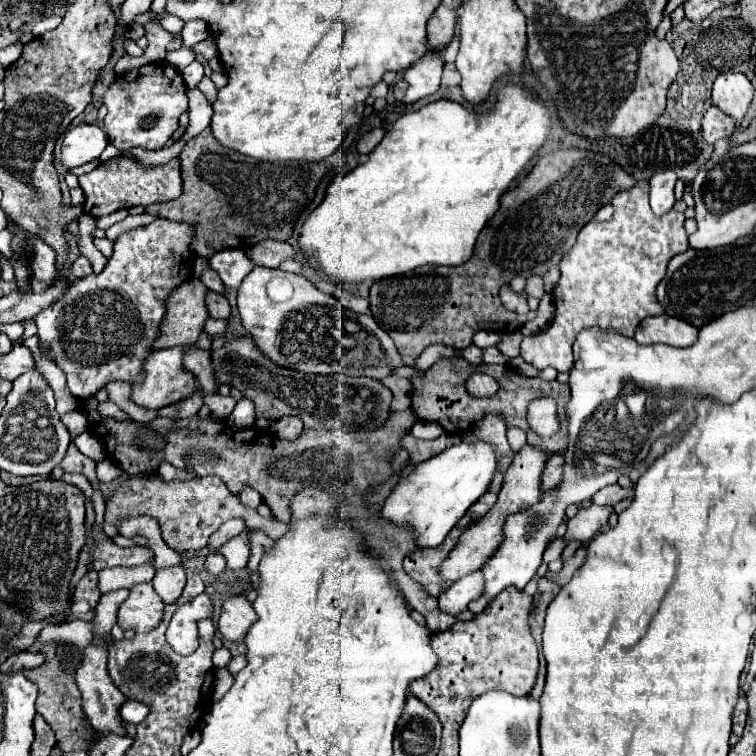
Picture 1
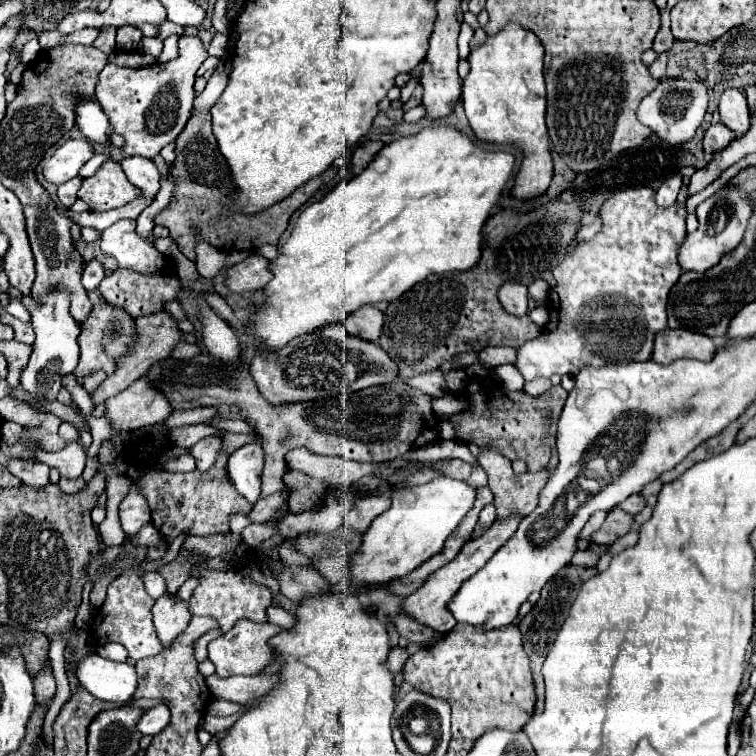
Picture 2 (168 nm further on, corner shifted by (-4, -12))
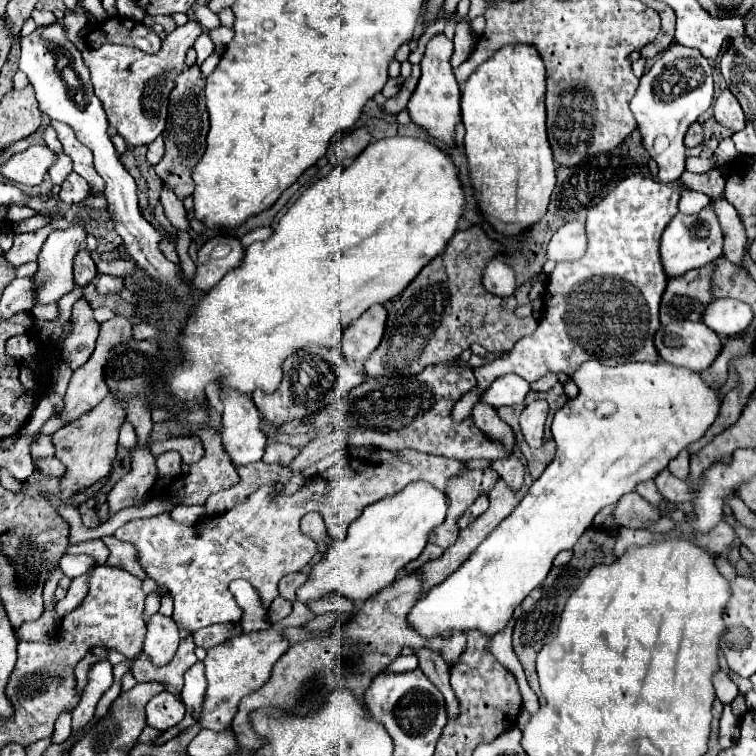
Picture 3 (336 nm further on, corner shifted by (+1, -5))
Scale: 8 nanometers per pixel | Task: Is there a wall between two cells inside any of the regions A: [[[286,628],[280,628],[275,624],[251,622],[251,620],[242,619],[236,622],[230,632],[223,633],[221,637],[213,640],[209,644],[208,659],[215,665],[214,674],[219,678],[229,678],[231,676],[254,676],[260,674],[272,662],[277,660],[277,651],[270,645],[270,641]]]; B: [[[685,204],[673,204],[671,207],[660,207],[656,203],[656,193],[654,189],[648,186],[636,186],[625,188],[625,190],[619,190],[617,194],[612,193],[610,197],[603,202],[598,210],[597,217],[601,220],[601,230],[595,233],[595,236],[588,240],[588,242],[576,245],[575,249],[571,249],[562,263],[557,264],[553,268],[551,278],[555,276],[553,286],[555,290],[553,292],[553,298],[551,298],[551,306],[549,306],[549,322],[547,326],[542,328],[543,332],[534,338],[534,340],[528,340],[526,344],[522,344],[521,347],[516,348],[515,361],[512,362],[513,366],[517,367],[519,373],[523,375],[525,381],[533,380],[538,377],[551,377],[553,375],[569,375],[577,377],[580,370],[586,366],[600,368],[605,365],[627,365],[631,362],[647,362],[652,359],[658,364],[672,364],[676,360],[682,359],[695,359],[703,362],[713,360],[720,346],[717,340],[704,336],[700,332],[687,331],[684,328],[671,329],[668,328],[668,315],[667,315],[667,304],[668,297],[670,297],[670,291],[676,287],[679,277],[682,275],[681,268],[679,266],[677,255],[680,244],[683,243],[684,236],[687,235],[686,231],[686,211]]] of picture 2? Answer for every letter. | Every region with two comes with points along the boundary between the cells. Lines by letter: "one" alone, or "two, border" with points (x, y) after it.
A: one
B: two, border (667, 328), (663, 328), (654, 336), (651, 349), (652, 358)

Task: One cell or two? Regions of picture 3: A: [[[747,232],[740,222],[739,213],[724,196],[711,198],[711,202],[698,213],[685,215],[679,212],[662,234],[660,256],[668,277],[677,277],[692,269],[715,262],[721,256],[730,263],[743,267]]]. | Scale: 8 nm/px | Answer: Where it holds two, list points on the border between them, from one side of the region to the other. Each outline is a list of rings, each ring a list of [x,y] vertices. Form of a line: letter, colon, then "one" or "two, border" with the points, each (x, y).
A: two, border (712, 201), (722, 233), (723, 255)

